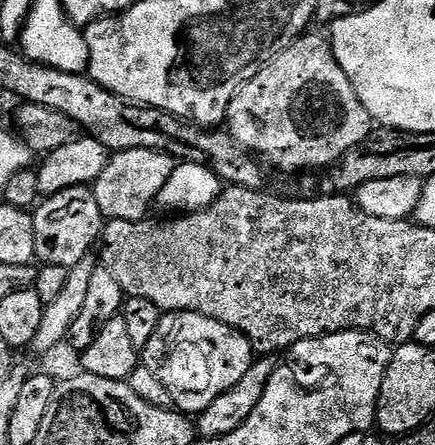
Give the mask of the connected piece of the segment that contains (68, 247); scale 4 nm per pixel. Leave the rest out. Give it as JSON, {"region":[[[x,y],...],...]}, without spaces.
{"region":[[[90,186],[65,189],[56,195],[46,196],[43,204],[33,211],[36,233],[35,259],[52,267],[61,265],[70,269],[77,261],[92,254],[91,246],[100,242],[105,226],[101,209],[97,209],[97,197]]]}

